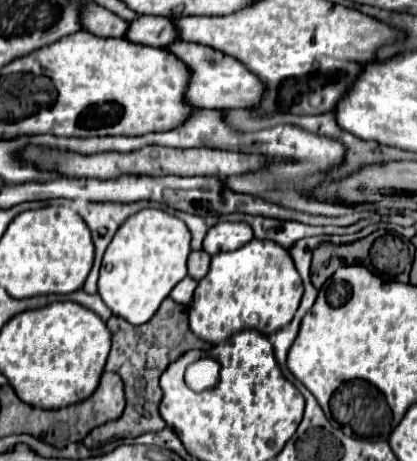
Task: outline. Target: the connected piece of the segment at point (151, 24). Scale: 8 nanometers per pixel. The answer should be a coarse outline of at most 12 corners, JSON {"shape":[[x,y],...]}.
{"shape":[[171,19],[129,21],[131,43],[165,47],[177,39]]}

